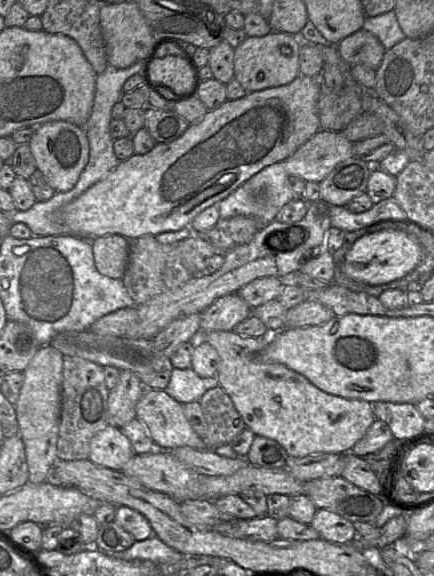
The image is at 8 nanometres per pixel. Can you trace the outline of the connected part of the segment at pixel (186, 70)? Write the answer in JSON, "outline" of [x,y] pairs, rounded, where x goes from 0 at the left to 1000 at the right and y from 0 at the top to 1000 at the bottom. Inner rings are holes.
{"outline":[[[396,94],[355,104],[343,116],[343,132],[362,146],[394,151],[426,163],[445,149],[445,128],[433,109]]]}

